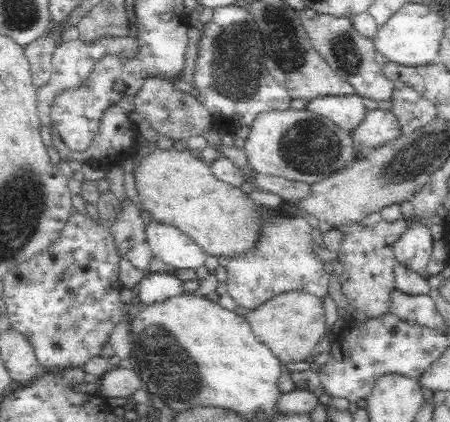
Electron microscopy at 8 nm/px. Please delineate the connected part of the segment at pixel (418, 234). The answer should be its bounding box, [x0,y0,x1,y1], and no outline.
[394,219,434,275]

